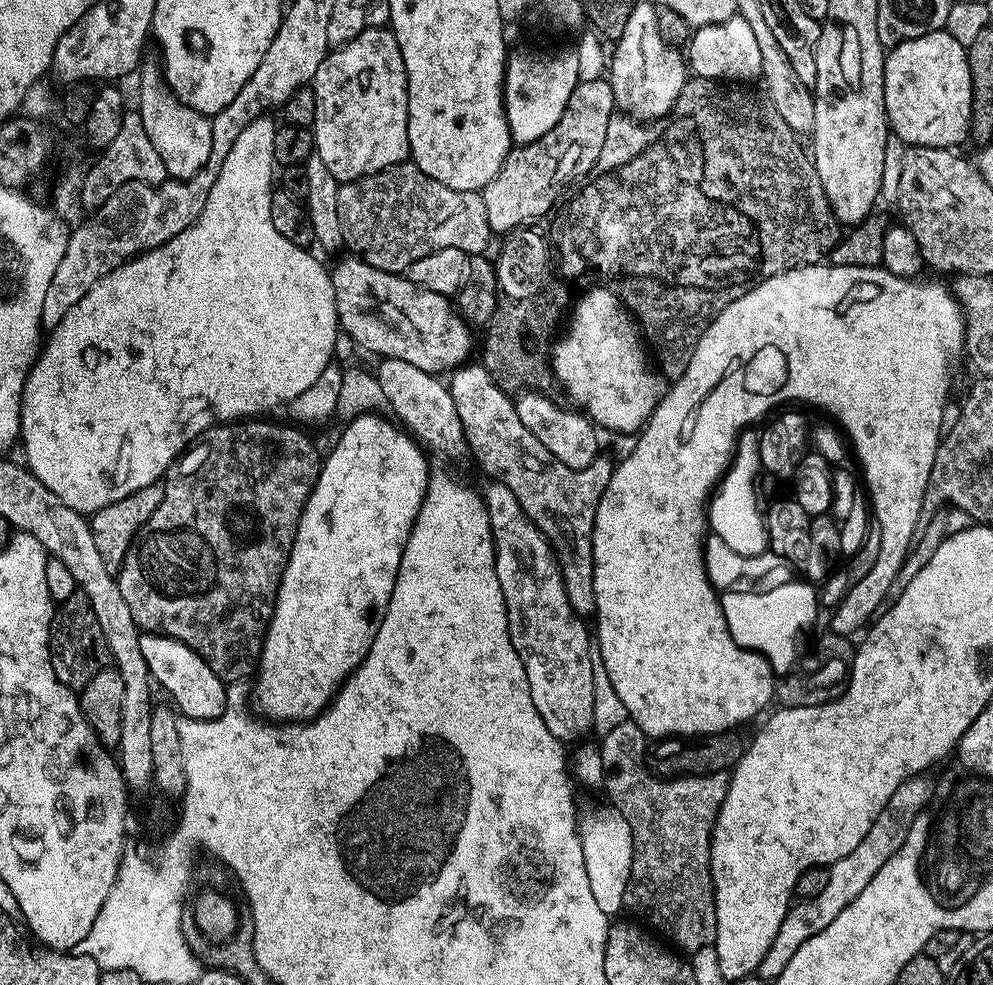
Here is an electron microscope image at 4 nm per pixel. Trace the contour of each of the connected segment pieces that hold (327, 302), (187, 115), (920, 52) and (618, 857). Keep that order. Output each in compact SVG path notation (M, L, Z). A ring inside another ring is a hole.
M268 114L259 116L257 120L250 122L250 126L246 126L246 130L242 130L242 134L238 134L238 139L234 141L234 146L230 146L230 154L226 154L226 162L222 162L222 170L214 182L214 187L210 190L210 198L206 198L206 206L196 221L186 230L182 230L182 234L170 238L170 242L166 242L157 248L152 248L148 252L141 252L139 256L133 256L131 260L125 260L122 266L110 270L110 274L106 274L101 280L94 282L94 286L90 286L90 290L86 290L84 297L78 302L74 302L74 306L70 306L70 310L66 310L62 322L58 322L58 326L47 333L46 343L41 347L36 363L28 369L28 377L24 383L24 393L20 403L19 435L19 439L26 450L26 458L28 459L26 467L37 476L43 486L52 490L65 503L66 507L73 508L73 510L83 514L91 514L102 510L102 506L110 506L110 502L118 502L118 498L126 498L126 494L134 494L134 490L142 490L142 486L150 486L157 483L164 473L167 472L169 466L182 455L185 449L197 438L203 436L208 429L229 422L240 422L245 418L256 418L261 414L268 414L271 408L276 408L279 404L280 407L286 406L294 398L298 398L298 394L302 394L302 390L307 390L312 383L318 382L318 374L322 374L322 370L326 370L326 366L333 363L334 356L332 356L332 351L336 348L338 321L336 319L336 303L334 302L334 286L332 285L329 269L327 267L324 269L311 256L313 253L309 249L294 246L294 242L286 242L286 238L282 238L282 234L278 234L278 230L274 230L274 222L270 222L270 198L274 191L274 169L277 167L274 156L274 138L278 127L277 121L272 121L270 117L271 115Z
M151 58L143 61L139 69L140 75L140 105L138 111L142 118L142 126L146 126L146 134L150 142L154 142L154 150L162 157L169 177L173 180L188 180L210 158L212 149L212 121L198 110L186 106L172 89L164 83L164 74L159 63Z
M946 30L922 34L913 40L903 40L893 47L884 57L884 109L888 111L888 126L890 132L901 139L906 146L917 148L951 148L955 149L964 139L969 139L972 126L972 83L970 82L970 66L968 65L968 50L965 45L957 42Z
M615 809L584 811L577 819L577 832L582 846L584 866L591 893L599 909L614 916L624 905L624 894L633 865L633 835L630 824Z

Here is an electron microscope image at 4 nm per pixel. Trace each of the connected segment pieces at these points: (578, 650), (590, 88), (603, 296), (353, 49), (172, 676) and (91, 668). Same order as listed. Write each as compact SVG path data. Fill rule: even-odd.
M488 482L482 488L482 495L488 506L492 541L496 547L498 586L502 586L506 602L510 642L518 658L522 658L526 682L530 682L530 698L534 698L534 709L538 710L541 724L546 726L550 734L554 734L554 738L562 742L583 741L587 737L584 735L593 731L594 722L594 675L590 664L590 650L594 644L590 639L589 625L587 628L584 625L587 623L576 615L574 606L570 606L556 553L546 537L536 529L536 523L522 510L518 498L514 498L514 492L505 484Z
M607 79L580 81L570 94L562 118L542 138L513 147L498 174L482 190L486 222L490 222L493 233L507 234L513 228L549 215L565 195L564 187L595 169L598 154L602 154L602 142L606 142L606 126L615 108L616 99Z
M603 287L590 289L581 300L579 297L575 301L570 312L570 319L567 321L567 324L569 323L568 333L564 337L561 335L555 341L550 352L552 373L556 376L560 387L563 388L565 397L569 401L572 399L571 403L577 409L582 410L583 415L587 416L597 429L604 431L605 428L610 434L636 434L648 423L656 405L664 396L666 381L654 367L646 351L642 333L635 319L625 308L624 303L620 301L619 295L611 287Z
M387 27L367 28L349 44L329 51L322 66L318 66L318 74L312 79L310 87L317 100L314 152L322 158L322 162L326 162L336 180L357 180L409 159L408 75L396 36Z
M144 634L140 637L142 657L146 660L151 679L172 695L171 703L189 720L216 720L226 707L226 684L206 666L204 659L190 646L169 636Z
M85 595L71 596L55 609L52 629L48 635L48 649L52 651L54 674L66 687L73 690L85 688L109 663L107 640Z

